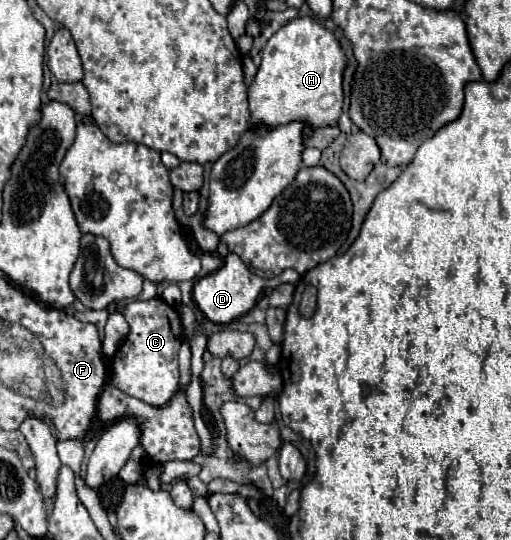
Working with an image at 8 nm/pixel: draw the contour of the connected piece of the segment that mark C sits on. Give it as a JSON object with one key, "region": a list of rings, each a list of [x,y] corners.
{"region":[[[162,298],[146,302],[130,302],[124,308],[124,318],[130,324],[130,334],[122,348],[114,354],[110,382],[132,398],[150,406],[164,406],[178,388],[178,350],[182,338],[182,322],[176,308],[168,306]]]}

